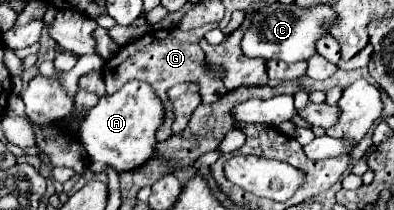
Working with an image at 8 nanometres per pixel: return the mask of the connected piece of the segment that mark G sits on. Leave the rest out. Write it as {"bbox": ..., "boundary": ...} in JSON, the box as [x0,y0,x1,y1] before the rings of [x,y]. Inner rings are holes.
{"bbox":[103,24,225,142],"boundary":[[[207,24],[195,30],[177,30],[177,28],[163,28],[163,30],[151,30],[147,32],[143,38],[123,46],[115,56],[111,56],[105,66],[103,66],[103,78],[107,84],[107,94],[115,94],[127,80],[139,79],[143,80],[157,90],[157,95],[165,106],[165,120],[156,132],[158,142],[162,142],[171,138],[172,122],[174,115],[172,104],[168,100],[167,92],[171,86],[179,84],[179,82],[197,82],[199,84],[204,104],[213,104],[217,102],[223,94],[225,94],[225,86],[219,78],[215,78],[207,66],[205,66],[205,54],[199,46],[199,40],[203,38],[205,32],[219,28],[219,24]],[[151,78],[151,80],[149,80]],[[206,93],[206,96],[205,96]]]}

